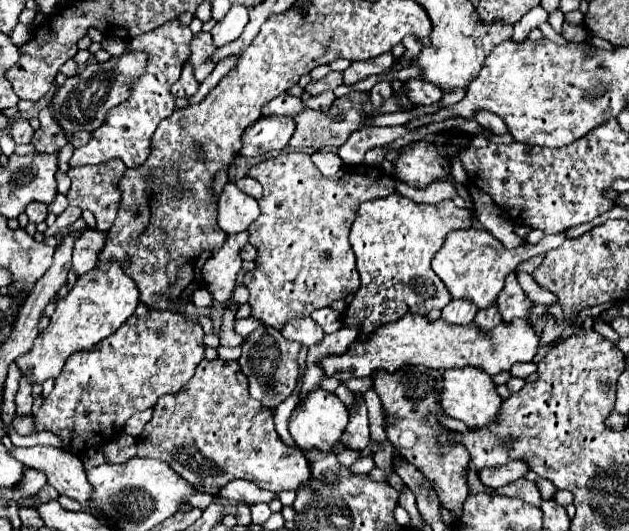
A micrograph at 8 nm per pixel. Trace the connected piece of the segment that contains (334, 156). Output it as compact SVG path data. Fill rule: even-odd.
M328 149L312 153L312 161L314 161L314 165L320 169L320 173L326 175L326 177L336 175L336 173L340 171L340 167L344 165L344 161L338 157L338 153L328 151Z

